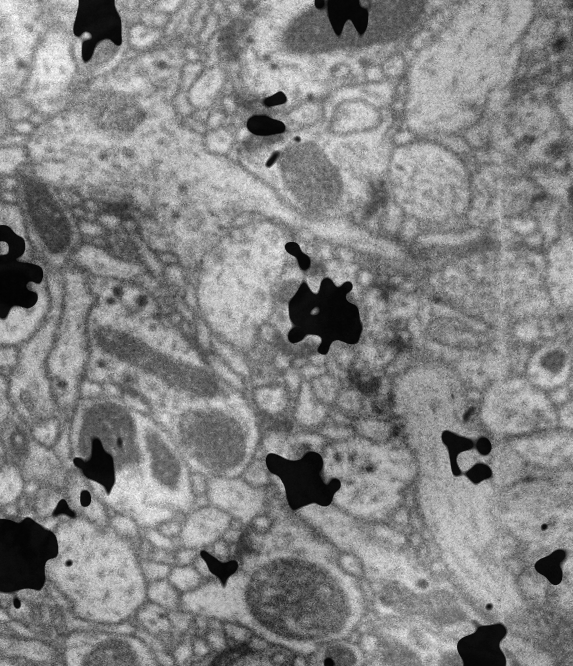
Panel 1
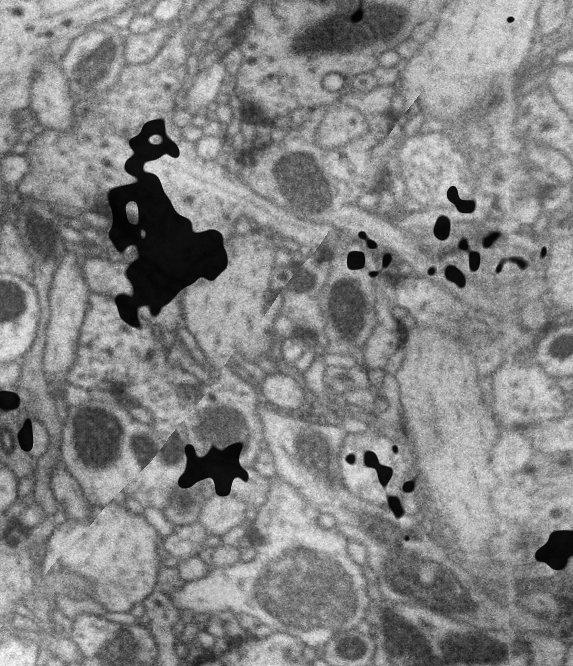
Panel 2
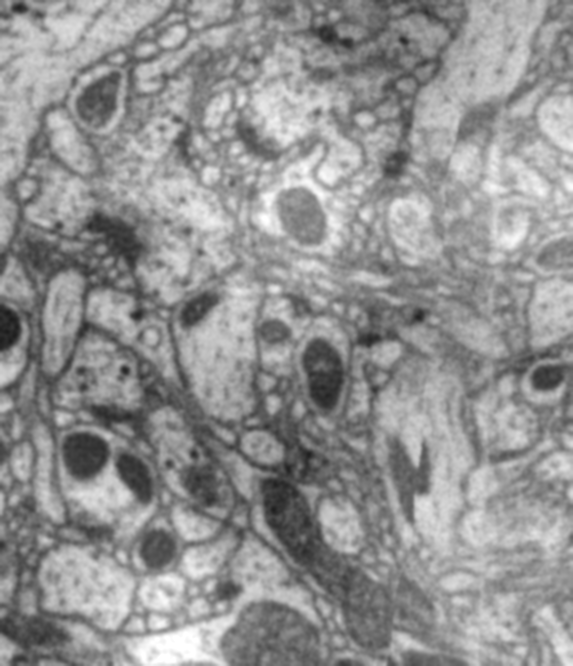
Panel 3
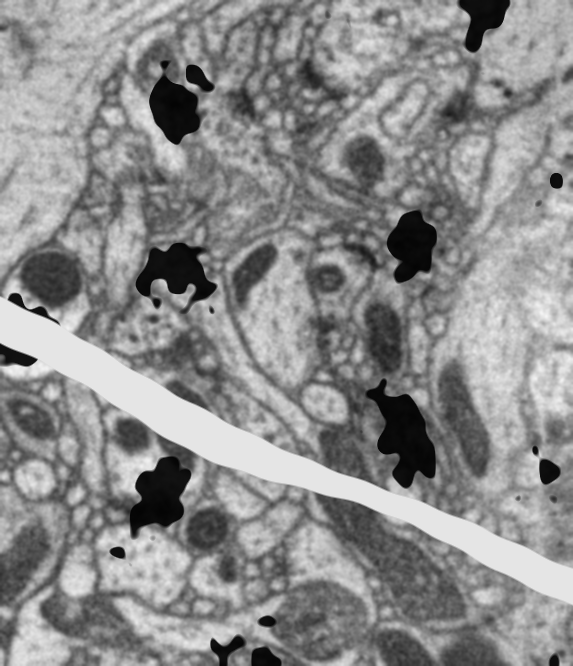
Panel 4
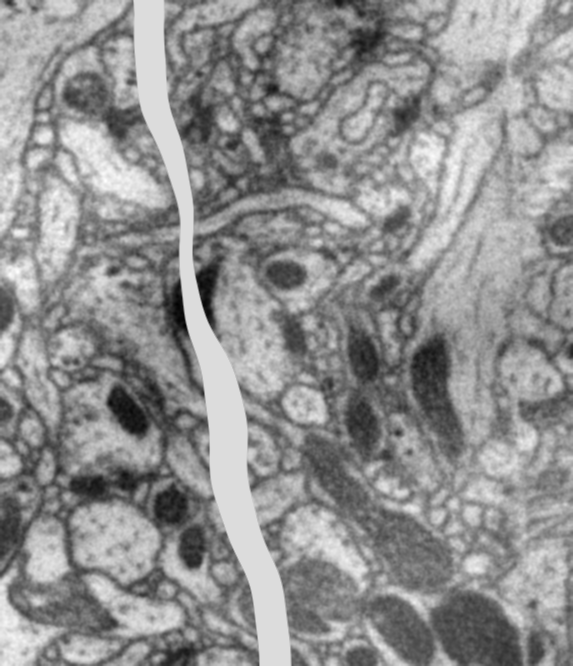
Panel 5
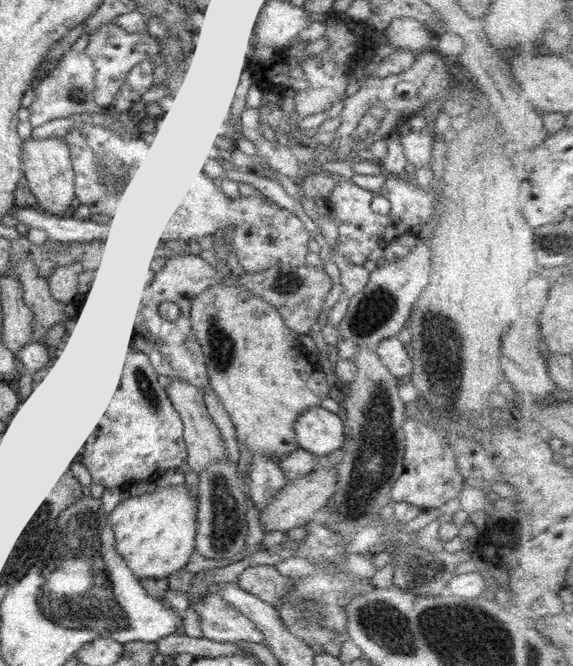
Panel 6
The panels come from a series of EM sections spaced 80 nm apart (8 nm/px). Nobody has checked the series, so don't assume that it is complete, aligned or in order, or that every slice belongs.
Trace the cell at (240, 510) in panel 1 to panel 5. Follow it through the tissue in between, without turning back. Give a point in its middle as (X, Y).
(180, 456)

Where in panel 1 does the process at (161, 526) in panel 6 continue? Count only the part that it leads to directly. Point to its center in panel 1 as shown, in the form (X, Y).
(99, 571)

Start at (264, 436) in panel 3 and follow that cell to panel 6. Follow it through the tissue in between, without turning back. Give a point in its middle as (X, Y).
(318, 431)

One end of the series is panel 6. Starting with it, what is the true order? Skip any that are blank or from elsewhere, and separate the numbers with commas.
6, 5, 4, 3, 2, 1

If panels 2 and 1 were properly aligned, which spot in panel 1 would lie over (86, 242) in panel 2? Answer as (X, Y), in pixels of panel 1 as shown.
(94, 232)

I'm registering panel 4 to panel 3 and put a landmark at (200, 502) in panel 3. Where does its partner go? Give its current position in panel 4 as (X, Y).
(248, 484)

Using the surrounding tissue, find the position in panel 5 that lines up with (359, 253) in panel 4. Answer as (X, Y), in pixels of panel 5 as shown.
(324, 255)

